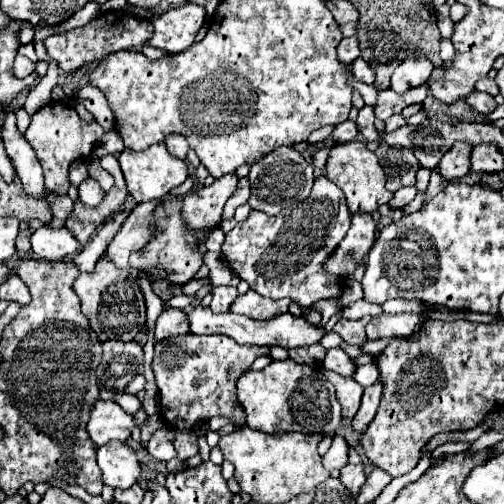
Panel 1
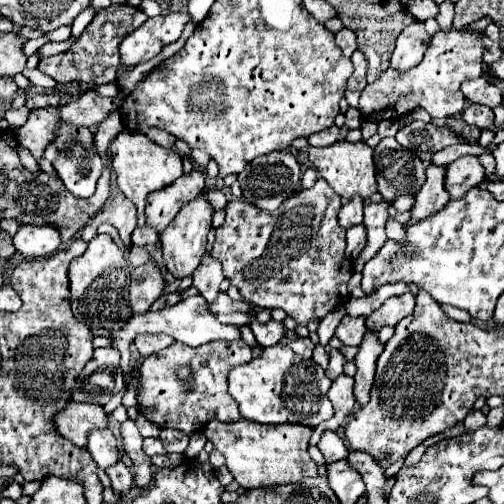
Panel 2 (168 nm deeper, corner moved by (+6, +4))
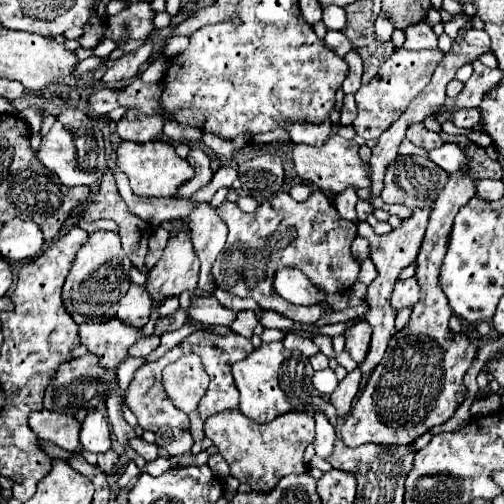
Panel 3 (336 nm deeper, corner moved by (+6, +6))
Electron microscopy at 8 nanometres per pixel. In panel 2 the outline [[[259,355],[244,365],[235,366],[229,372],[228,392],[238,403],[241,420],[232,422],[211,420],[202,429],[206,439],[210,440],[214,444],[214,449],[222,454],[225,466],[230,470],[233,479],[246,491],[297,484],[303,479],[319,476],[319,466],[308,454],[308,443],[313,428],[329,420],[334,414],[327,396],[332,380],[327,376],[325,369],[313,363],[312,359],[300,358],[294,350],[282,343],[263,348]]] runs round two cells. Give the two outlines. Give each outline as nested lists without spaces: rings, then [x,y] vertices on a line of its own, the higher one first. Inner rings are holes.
[[[277,343],[262,349],[258,358],[229,372],[228,392],[238,403],[241,418],[259,424],[303,424],[316,428],[329,420],[332,404],[327,396],[332,380],[312,359],[303,359],[289,346]]]
[[[244,418],[232,422],[211,420],[202,431],[214,444],[214,449],[222,454],[233,479],[246,491],[297,484],[303,479],[319,476],[319,466],[308,454],[313,428],[303,424],[259,424]]]

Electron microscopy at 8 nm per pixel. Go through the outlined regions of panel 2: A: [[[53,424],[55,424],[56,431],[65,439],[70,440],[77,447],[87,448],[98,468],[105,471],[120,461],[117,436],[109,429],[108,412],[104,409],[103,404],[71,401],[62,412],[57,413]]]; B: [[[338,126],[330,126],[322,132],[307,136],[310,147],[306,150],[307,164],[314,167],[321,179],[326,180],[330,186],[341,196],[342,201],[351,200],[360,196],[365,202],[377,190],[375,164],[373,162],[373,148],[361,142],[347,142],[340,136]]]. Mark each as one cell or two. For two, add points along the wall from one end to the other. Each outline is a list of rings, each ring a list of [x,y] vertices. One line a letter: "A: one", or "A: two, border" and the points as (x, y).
A: two, border (108, 428), (92, 429), (87, 434), (85, 446)
B: two, border (341, 138), (338, 138), (330, 145), (310, 147)

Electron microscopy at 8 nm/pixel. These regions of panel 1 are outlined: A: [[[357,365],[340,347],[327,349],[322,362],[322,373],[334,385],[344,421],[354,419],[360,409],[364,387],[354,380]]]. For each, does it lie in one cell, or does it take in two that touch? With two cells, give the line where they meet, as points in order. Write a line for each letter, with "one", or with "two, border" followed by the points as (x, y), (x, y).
A: two, border (322, 370), (331, 370), (340, 375), (352, 377)

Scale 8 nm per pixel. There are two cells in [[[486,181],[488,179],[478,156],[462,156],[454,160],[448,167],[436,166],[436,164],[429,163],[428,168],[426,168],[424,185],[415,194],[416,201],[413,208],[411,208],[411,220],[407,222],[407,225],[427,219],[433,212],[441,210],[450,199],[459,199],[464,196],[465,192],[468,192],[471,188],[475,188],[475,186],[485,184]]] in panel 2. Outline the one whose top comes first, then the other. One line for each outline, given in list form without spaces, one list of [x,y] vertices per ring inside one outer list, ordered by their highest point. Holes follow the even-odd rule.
[[[466,155],[454,160],[445,172],[445,187],[451,199],[459,199],[475,186],[488,181],[478,156]]]
[[[429,163],[426,168],[425,182],[415,194],[416,201],[411,208],[411,220],[407,225],[427,219],[433,212],[439,211],[449,202],[451,197],[445,187],[446,166]]]

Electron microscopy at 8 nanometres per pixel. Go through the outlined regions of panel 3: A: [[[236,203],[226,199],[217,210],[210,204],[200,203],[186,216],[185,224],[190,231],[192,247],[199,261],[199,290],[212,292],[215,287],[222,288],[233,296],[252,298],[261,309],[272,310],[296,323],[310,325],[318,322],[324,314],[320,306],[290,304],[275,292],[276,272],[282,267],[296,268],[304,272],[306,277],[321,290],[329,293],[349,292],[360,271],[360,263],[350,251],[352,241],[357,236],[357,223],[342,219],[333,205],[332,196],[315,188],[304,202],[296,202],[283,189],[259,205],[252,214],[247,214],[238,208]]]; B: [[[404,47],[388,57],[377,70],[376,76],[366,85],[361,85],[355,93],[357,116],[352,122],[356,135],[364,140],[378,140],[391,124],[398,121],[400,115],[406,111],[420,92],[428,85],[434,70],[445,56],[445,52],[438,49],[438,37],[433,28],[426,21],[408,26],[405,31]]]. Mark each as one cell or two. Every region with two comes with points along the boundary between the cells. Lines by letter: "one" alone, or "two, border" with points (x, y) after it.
A: two, border (217, 210), (228, 228), (228, 234), (223, 247), (211, 264), (210, 271), (215, 286)
B: two, border (403, 48), (408, 50), (437, 49)

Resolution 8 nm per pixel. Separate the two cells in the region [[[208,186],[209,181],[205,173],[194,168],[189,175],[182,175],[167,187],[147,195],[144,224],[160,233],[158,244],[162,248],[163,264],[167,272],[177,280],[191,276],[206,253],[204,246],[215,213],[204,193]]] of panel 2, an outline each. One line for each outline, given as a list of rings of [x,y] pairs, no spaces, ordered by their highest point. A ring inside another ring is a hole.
[[[194,168],[189,175],[180,176],[167,187],[149,192],[144,210],[144,224],[158,233],[164,232],[184,204],[200,197],[208,186],[205,173]]]
[[[201,193],[200,197],[190,200],[184,204],[183,209],[176,213],[169,226],[164,232],[159,234],[159,245],[161,245],[163,264],[167,268],[167,272],[174,276],[177,280],[184,279],[185,276],[191,276],[194,270],[198,268],[202,257],[205,256],[205,247],[208,231],[211,229],[215,210],[206,198],[205,193]]]

